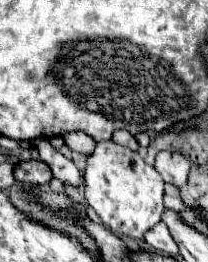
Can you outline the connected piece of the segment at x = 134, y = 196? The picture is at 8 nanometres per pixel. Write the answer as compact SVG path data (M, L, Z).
M112 140L98 142L94 154L86 162L86 202L100 216L102 224L120 236L144 238L144 232L154 228L162 220L164 212L164 180L148 166L138 152L120 146Z

